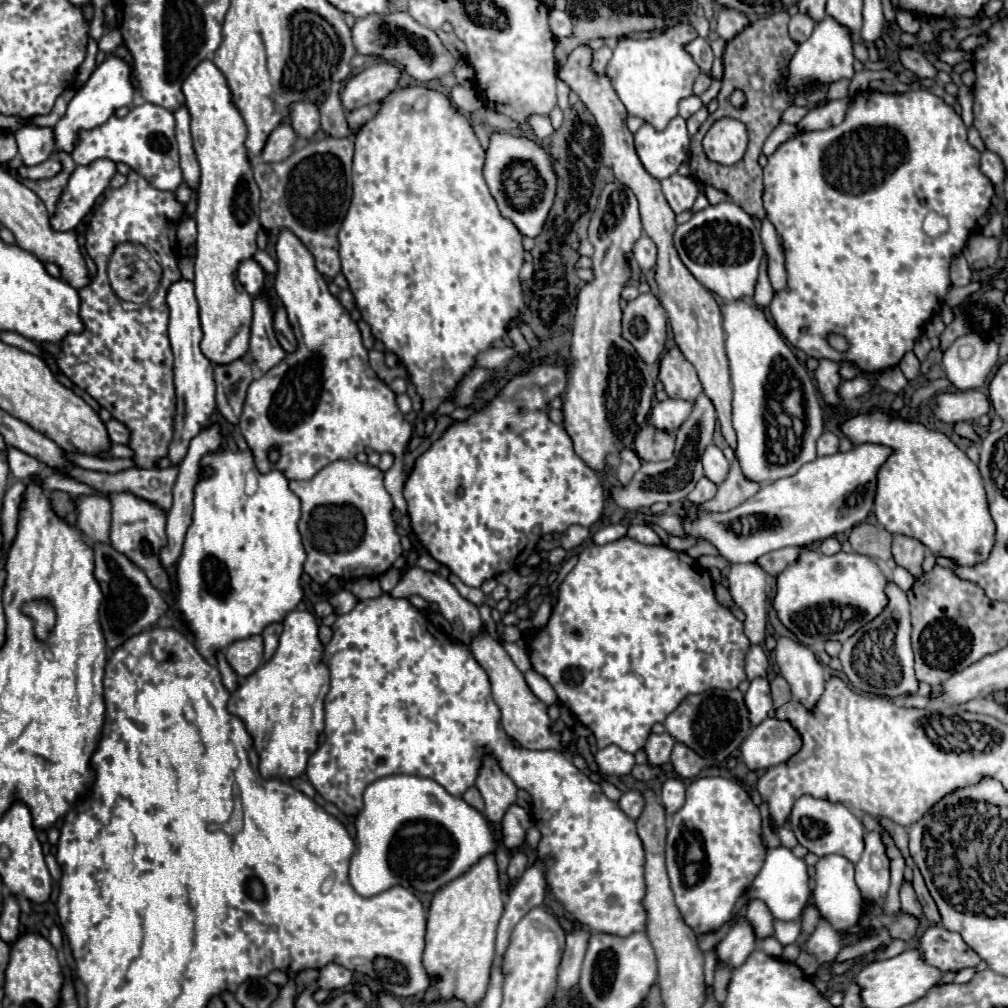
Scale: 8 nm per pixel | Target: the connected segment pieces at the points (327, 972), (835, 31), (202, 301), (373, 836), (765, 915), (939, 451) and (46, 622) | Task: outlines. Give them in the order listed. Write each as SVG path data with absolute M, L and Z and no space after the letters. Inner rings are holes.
M328 964L320 970L318 986L324 990L344 990L352 984L352 972L340 964Z
M826 16L824 20L816 22L812 36L798 46L798 52L796 52L794 58L790 60L788 88L790 88L792 94L794 94L794 104L796 106L804 107L808 104L802 92L804 92L804 88L808 88L810 84L814 84L814 82L810 82L810 80L818 80L820 84L830 84L830 82L836 82L836 80L842 80L842 78L848 78L848 80L854 78L856 72L854 72L854 48L852 48L852 44L854 44L854 42L852 42L852 32L850 32L846 26L842 26L840 22L836 22L832 16Z
M204 60L192 70L182 82L182 92L192 116L192 140L202 170L198 210L194 214L198 224L194 286L204 332L200 348L214 364L228 364L248 352L252 296L238 280L238 266L258 250L256 234L260 232L260 222L256 210L260 190L252 178L252 164L244 146L244 120L232 104L226 78L212 60Z
M386 776L364 790L364 808L356 816L356 852L350 862L350 884L364 898L392 886L408 888L408 884L418 892L436 892L490 852L496 854L500 872L506 874L508 852L496 844L486 818L478 810L462 798L450 796L430 778ZM428 796L434 796L436 802L430 802Z
M758 898L750 900L748 910L746 910L746 918L752 922L752 926L756 930L756 936L760 940L766 938L766 936L772 936L772 920L774 918L772 918L768 906L762 900L758 900Z
M880 410L846 418L840 430L854 446L880 444L892 448L892 454L878 470L878 490L874 500L876 518L890 534L912 536L924 542L934 554L944 554L964 566L972 566L988 558L988 550L992 550L994 526L992 526L992 516L988 514L986 494L984 494L978 466L946 434L938 430L930 430L920 422L906 420L898 414L888 414Z
M32 600L22 604L22 614L32 618L34 622L34 634L38 642L46 642L50 632L56 624L56 612L50 600Z

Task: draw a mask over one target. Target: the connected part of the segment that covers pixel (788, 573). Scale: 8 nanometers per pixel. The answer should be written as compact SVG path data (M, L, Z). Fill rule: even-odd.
M804 550L796 564L778 576L774 608L798 642L812 646L822 640L846 642L856 630L872 622L888 606L888 576L870 556L840 552L824 556L818 550Z

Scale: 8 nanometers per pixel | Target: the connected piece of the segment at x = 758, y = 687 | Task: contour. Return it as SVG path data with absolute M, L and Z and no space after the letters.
M754 678L750 682L748 692L744 694L744 700L750 710L752 728L756 728L762 720L766 720L768 712L774 708L772 694L770 694L770 682L766 678Z

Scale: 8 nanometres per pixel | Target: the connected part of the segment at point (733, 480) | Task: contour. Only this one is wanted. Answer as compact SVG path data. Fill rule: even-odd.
M734 460L726 480L718 486L716 496L712 500L700 504L700 508L710 510L710 512L726 512L730 508L736 508L744 500L748 500L752 494L758 492L758 488L760 488L760 482L750 482L744 476L738 460Z

